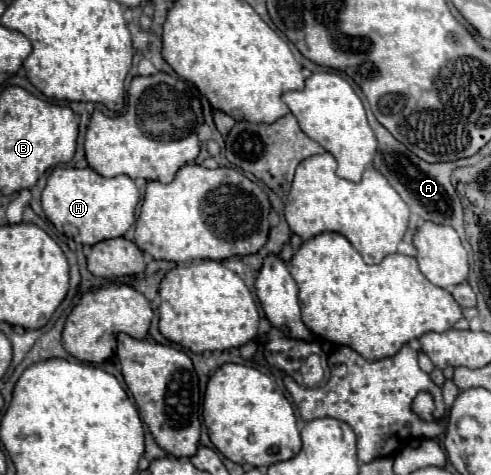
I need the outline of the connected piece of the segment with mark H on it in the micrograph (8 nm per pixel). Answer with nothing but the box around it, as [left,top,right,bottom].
[42,167,138,245]

